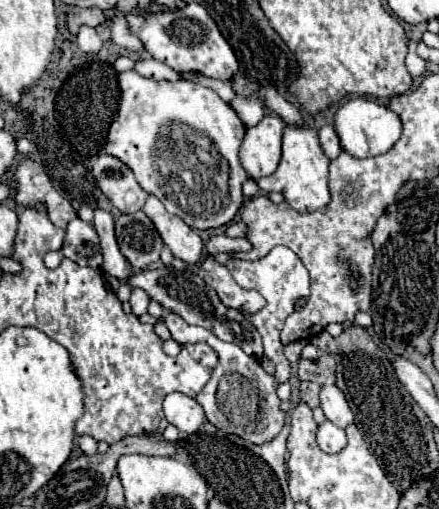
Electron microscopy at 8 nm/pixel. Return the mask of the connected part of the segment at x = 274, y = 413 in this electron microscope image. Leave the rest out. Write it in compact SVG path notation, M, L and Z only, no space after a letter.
M166 313L164 323L170 329L172 339L176 339L178 343L208 343L218 355L218 365L214 367L210 381L196 397L196 401L204 407L206 419L220 431L240 435L248 443L272 441L284 427L284 413L278 409L280 399L276 395L276 381L262 369L260 361L248 357L236 343L220 341L212 331L188 325L176 313Z

